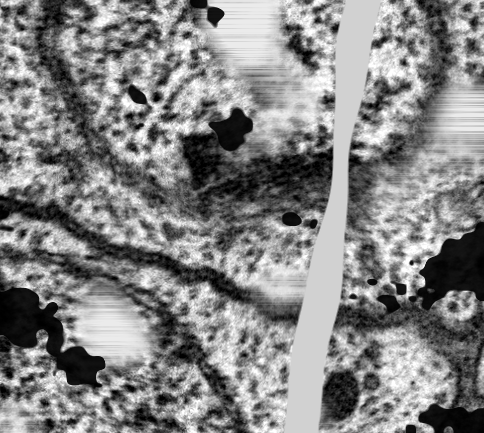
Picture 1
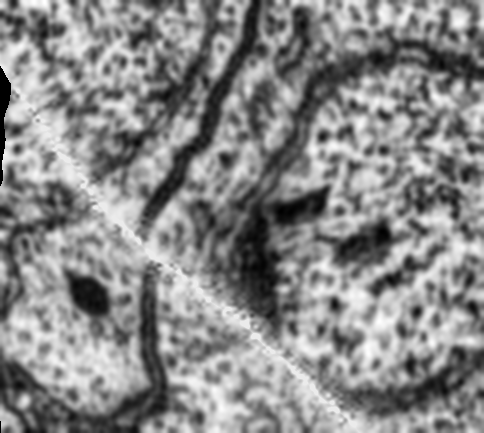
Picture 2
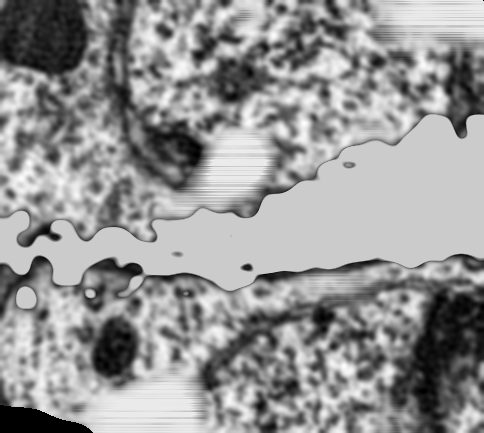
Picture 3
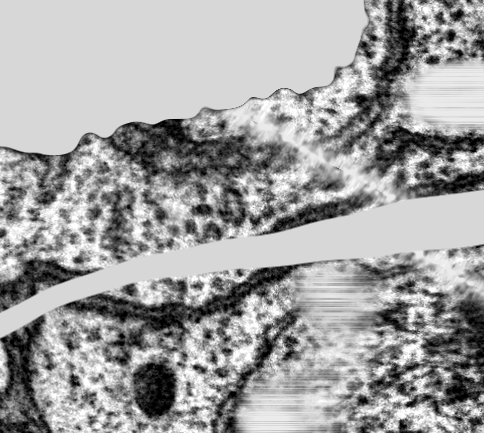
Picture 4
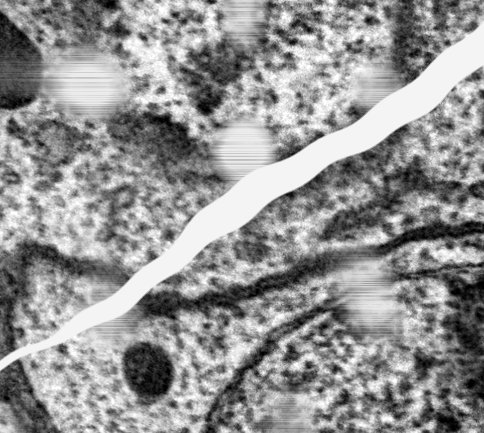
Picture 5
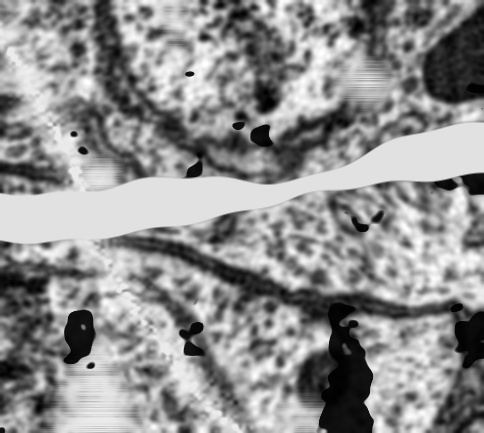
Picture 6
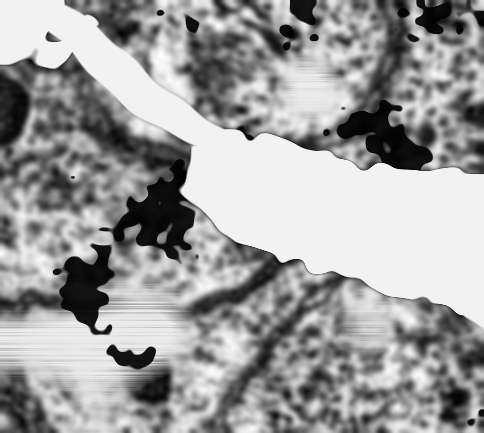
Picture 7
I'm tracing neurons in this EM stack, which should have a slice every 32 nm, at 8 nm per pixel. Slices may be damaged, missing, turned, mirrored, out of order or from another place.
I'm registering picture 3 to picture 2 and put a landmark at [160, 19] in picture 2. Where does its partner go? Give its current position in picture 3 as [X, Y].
[390, 352]

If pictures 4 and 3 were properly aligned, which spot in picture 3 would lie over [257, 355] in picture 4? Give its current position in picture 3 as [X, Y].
[233, 341]

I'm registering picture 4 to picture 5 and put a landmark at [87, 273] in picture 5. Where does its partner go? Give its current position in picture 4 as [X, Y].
[98, 304]

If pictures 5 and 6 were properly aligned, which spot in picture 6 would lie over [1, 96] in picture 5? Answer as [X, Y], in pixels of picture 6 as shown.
[460, 94]

